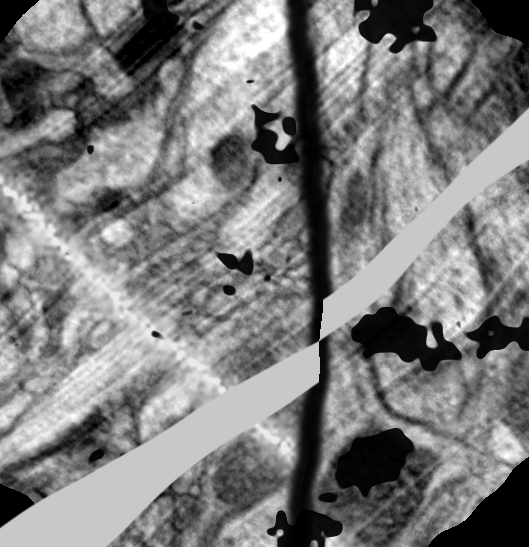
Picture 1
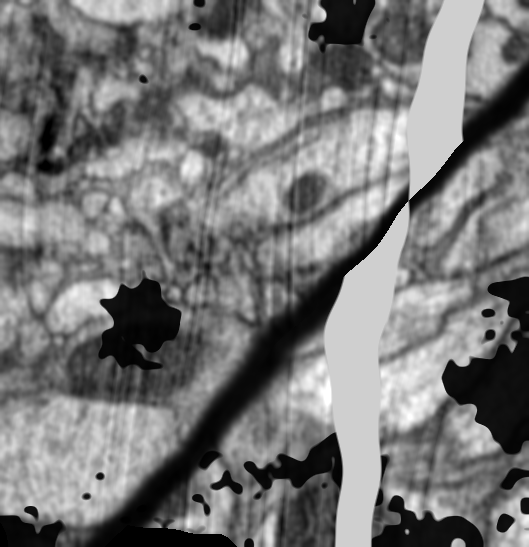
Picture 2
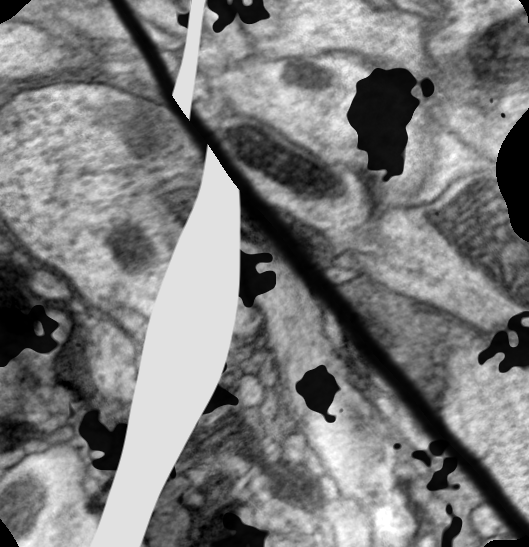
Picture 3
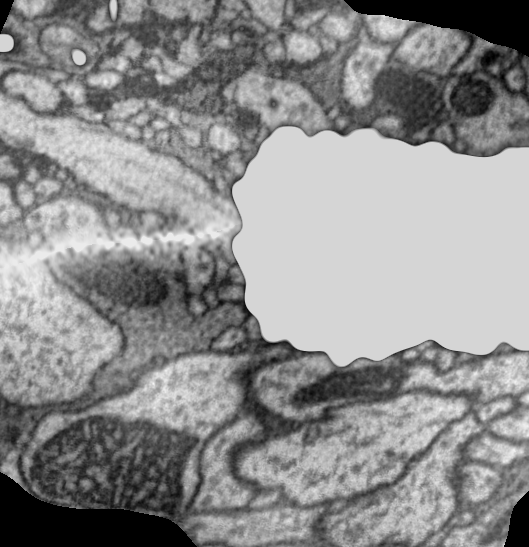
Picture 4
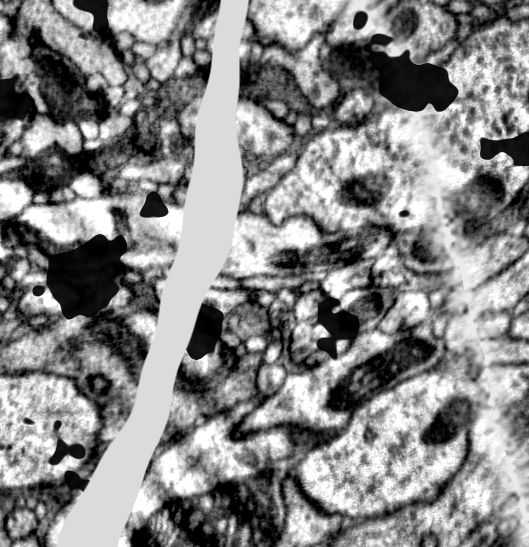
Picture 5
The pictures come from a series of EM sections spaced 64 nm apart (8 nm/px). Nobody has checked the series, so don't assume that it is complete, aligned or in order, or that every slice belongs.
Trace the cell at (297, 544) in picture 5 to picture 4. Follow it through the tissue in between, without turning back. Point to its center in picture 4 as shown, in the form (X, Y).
(220, 489)

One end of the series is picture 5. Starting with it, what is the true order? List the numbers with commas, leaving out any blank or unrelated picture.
5, 3, 4, 1, 2

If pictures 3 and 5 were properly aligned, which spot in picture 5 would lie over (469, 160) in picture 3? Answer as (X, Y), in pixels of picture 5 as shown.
(302, 532)

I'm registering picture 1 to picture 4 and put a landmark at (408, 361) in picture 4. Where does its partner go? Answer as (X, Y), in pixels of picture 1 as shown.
(345, 161)

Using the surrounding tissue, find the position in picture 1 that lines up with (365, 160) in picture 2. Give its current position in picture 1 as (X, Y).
(243, 92)

